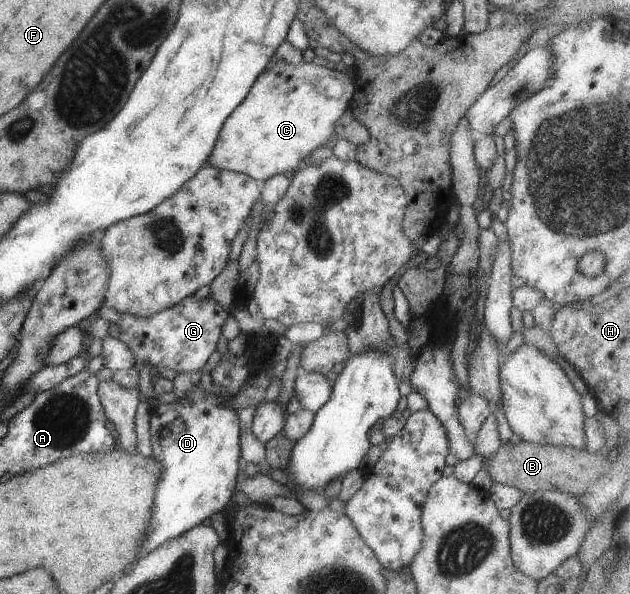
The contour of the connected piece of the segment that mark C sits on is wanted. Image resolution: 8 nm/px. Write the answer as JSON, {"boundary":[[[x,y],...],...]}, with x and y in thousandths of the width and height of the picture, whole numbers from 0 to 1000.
{"boundary":[[[449,98],[440,101],[425,118],[411,125],[389,168],[357,202],[327,278],[344,286],[389,293],[414,308],[456,286],[476,285],[503,249],[529,241],[532,207],[554,187],[563,148],[562,135],[544,121],[483,103],[467,109]]]}

